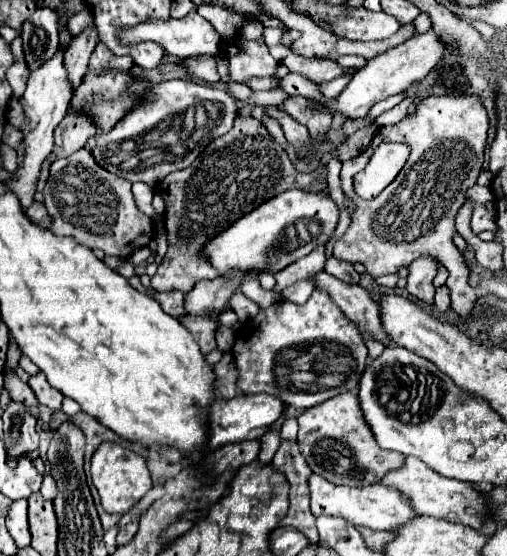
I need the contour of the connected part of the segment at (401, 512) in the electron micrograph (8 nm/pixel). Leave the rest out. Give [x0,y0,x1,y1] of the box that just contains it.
[309,474,419,530]

